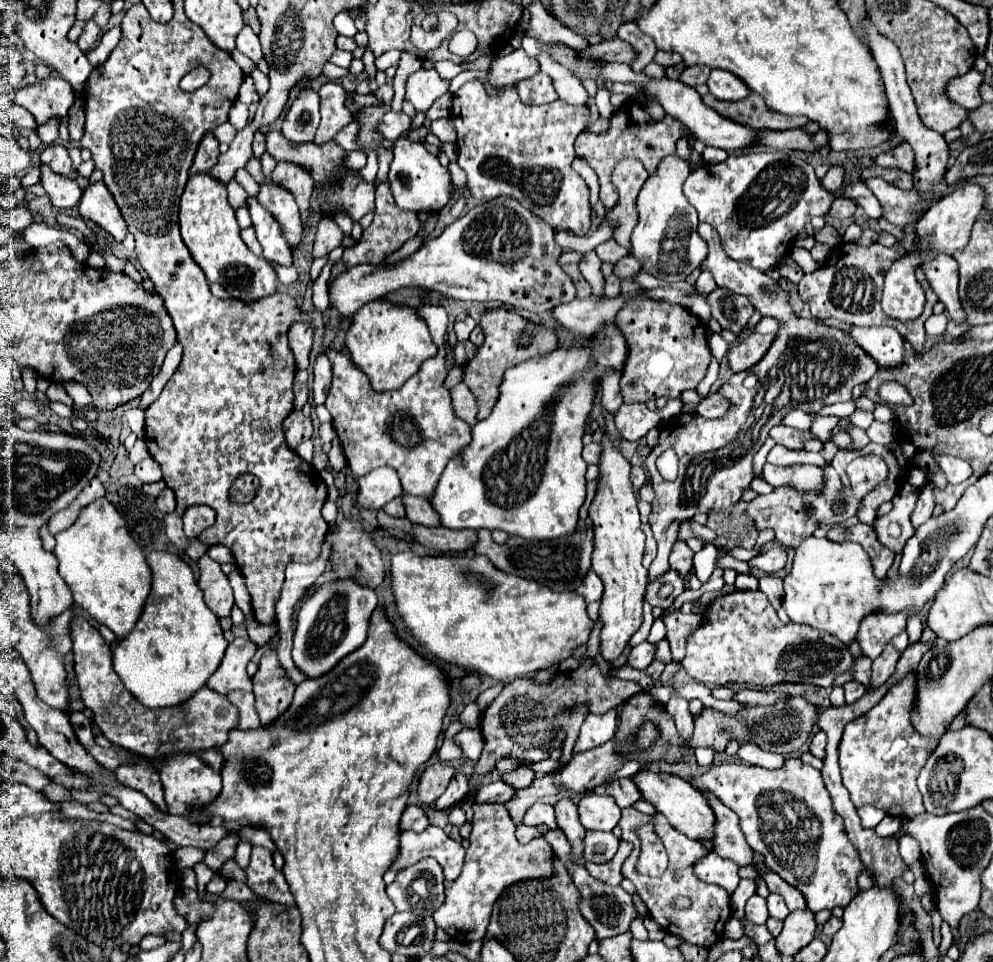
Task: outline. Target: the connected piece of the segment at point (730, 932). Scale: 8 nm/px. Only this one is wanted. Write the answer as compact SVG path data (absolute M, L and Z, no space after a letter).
M731 917L729 923L725 925L725 933L723 935L729 937L729 939L741 939L743 937L743 925L741 925L741 921Z

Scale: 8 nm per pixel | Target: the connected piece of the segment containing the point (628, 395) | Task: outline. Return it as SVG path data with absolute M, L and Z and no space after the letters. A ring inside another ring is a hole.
M637 299L637 303L629 303L629 307L619 311L615 323L629 343L629 357L621 375L623 403L647 403L659 397L679 399L683 391L697 389L707 373L711 349L705 325L695 315L669 303Z

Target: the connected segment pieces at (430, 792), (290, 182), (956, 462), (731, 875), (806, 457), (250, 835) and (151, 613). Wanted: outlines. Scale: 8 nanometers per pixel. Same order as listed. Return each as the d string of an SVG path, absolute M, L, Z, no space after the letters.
M435 763L425 769L419 781L419 799L423 805L431 805L455 777L455 767L449 763Z
M277 163L277 167L271 173L271 181L295 195L295 201L301 211L301 221L305 227L309 227L309 219L313 213L311 203L309 203L311 193L313 193L311 175L303 167L297 167L293 163Z
M939 455L937 465L945 471L951 485L959 485L973 475L973 469L967 461L951 455Z
M711 851L705 859L697 861L695 873L697 877L701 877L707 883L715 883L721 885L729 895L733 895L733 891L739 885L739 875L737 875L737 865L733 861L727 861L723 857L719 857L715 851Z
M775 445L775 447L769 451L767 461L769 461L769 463L773 463L773 465L813 463L813 465L824 467L827 464L827 461L823 459L823 455L821 455L821 453L811 453L811 451L791 451L791 449L785 449L783 445Z
M245 827L241 831L241 839L249 839L251 845L269 847L269 851L275 851L275 843L271 841L271 837L269 837L269 833L265 829L261 829L261 831L249 831L249 827Z
M165 551L149 553L147 561L153 571L153 589L135 629L113 649L113 667L115 673L123 679L127 691L131 691L131 695L141 705L149 709L163 709L181 705L183 701L193 697L201 687L207 685L207 679L215 673L225 655L227 641L223 637L223 629L219 625L217 615L213 615L213 611L209 611L209 607L205 605L201 589L197 587L189 565L183 563L177 555Z

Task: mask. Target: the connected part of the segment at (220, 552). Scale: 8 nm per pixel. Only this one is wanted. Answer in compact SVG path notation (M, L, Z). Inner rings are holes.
M213 545L213 547L209 547L209 557L213 557L217 563L235 563L235 557L233 557L233 553L225 547L225 545Z

